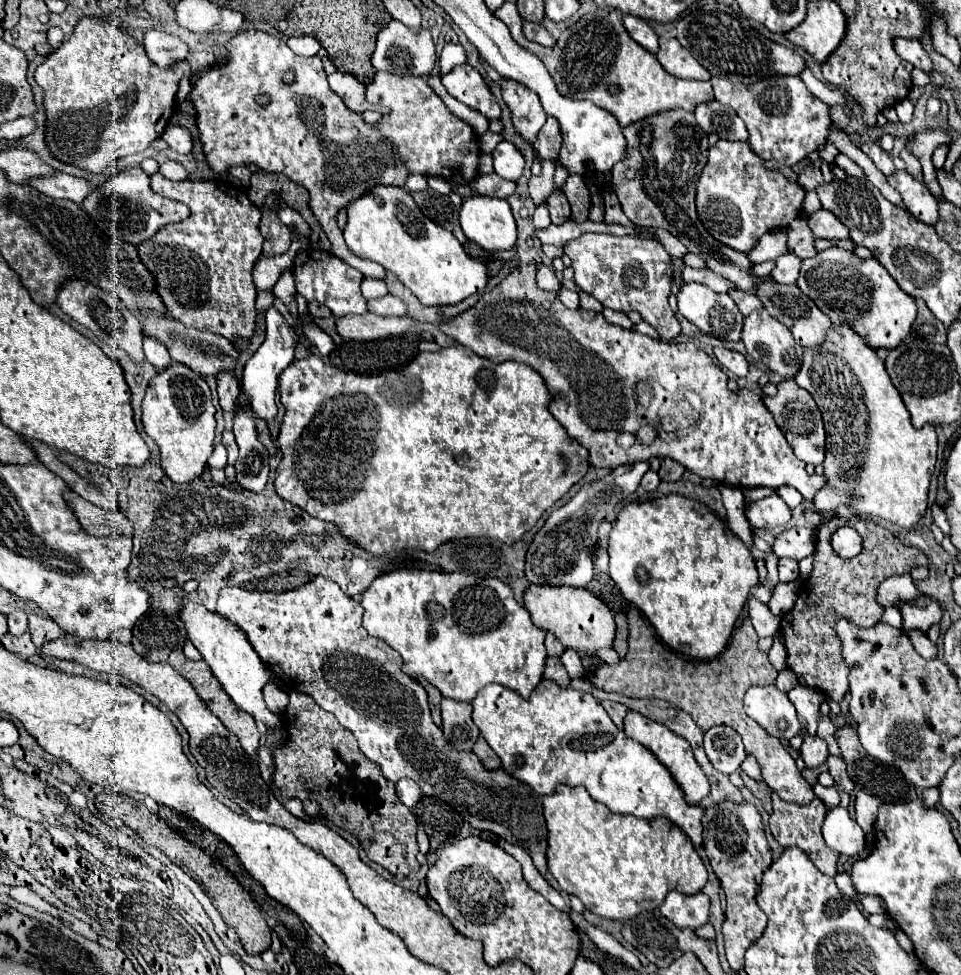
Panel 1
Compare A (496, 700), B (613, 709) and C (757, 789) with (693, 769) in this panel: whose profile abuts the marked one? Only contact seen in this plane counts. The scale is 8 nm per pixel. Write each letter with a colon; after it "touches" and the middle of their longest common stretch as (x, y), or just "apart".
A: touches (662, 764)
B: touches (624, 718)
C: apart

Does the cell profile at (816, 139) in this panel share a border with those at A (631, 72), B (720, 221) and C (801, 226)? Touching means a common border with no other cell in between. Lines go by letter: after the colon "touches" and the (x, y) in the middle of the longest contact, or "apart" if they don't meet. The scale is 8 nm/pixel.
A: touches (712, 89)
B: touches (754, 152)
C: apart

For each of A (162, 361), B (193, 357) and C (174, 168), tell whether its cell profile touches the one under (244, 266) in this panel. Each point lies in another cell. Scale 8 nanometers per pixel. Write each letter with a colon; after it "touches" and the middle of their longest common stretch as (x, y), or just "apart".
A: apart
B: touches (201, 330)
C: touches (171, 179)

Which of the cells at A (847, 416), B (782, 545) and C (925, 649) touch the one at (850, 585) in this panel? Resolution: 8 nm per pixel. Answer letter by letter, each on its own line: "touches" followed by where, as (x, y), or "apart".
A: touches (865, 515)
B: touches (815, 542)
C: apart

